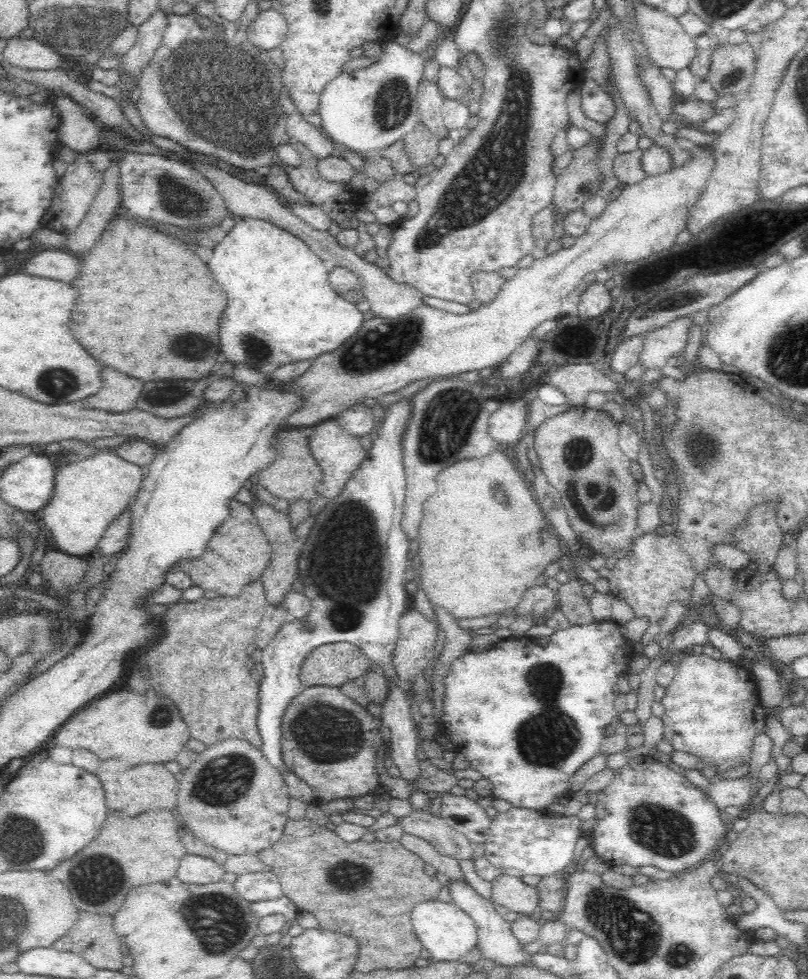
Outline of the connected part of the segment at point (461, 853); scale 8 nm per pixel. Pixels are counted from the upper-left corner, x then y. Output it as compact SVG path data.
M412 810L408 816L397 819L404 833L430 843L440 854L459 860L472 859L475 847L464 834L455 831L441 817L426 810Z

